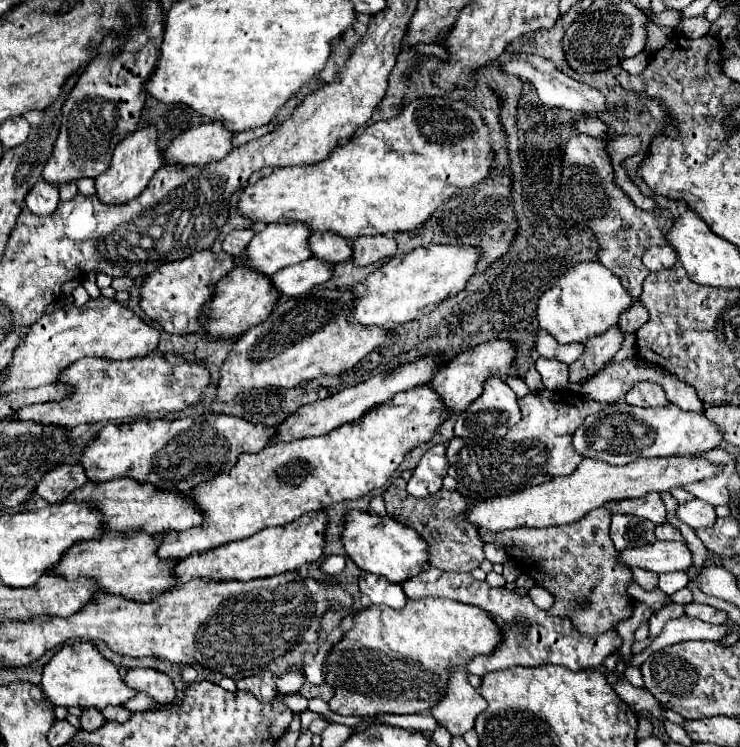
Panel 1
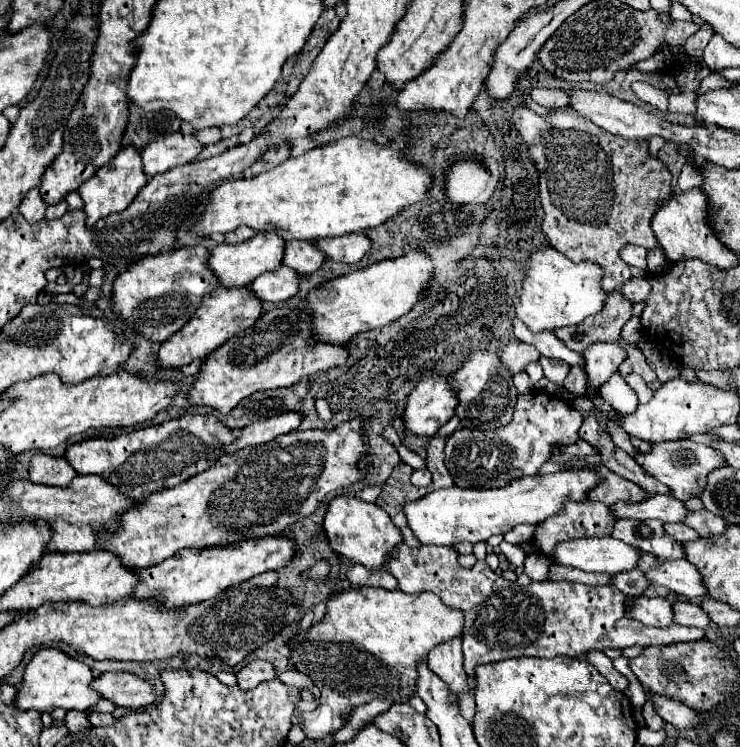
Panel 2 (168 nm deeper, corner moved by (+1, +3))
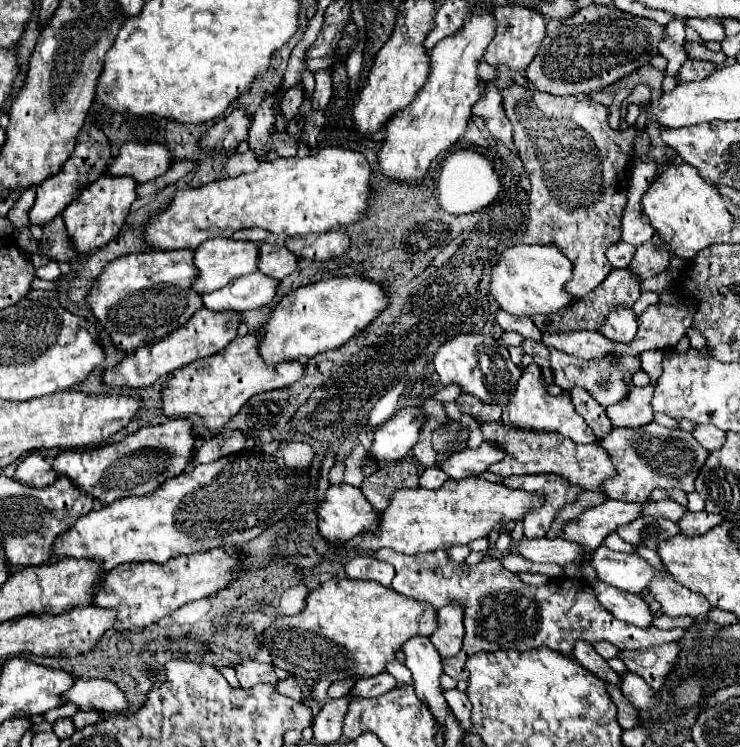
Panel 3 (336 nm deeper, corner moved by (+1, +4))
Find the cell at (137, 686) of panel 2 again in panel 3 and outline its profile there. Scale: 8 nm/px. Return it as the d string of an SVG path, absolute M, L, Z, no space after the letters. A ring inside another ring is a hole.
M75 679L71 689L63 693L63 699L83 711L93 709L103 715L127 709L127 699L123 691L119 691L111 681L105 679Z

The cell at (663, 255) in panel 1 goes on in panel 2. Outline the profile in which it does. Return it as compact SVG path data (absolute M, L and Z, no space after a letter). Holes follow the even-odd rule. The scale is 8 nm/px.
M631 244L629 248L623 248L623 260L629 266L639 266L643 270L647 270L647 254L649 254L649 250L643 248L643 246Z

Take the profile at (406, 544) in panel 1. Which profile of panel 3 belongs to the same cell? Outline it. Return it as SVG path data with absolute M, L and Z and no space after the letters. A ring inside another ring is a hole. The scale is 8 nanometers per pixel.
M345 483L329 485L329 489L325 491L325 499L317 507L317 527L319 527L319 533L329 543L345 543L363 531L373 531L377 529L377 521L379 521L379 515L373 509L373 505L363 497L361 489Z

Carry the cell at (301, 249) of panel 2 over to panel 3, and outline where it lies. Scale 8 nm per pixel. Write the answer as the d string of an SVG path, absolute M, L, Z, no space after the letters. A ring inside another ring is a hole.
M261 243L259 245L259 261L257 271L271 277L271 279L283 279L289 273L293 273L297 267L297 257L285 249L285 245L273 245L273 243Z

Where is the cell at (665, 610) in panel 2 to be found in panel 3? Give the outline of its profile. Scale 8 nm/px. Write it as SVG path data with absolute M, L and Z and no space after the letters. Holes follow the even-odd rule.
M593 581L591 587L595 589L599 603L609 613L613 613L617 619L631 623L631 625L637 625L637 627L649 627L651 625L653 615L649 611L649 605L639 595L625 593L625 591L615 589L607 583L601 583L601 581Z

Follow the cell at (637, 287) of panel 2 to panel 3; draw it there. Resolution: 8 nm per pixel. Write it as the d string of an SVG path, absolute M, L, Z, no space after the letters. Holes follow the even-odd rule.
M663 241L659 245L655 243L641 243L637 245L637 251L631 259L631 271L637 273L641 279L649 279L669 267L671 251L669 245Z

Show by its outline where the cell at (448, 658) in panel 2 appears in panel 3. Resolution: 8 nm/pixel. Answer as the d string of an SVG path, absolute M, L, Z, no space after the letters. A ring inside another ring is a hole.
M445 605L439 609L439 625L431 635L431 641L441 657L453 657L463 643L463 607Z

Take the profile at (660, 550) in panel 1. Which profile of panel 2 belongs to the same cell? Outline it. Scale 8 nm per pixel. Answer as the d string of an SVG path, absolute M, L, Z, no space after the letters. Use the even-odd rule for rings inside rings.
M611 536L605 538L581 538L561 542L555 548L555 562L573 566L585 572L619 574L639 566L643 552L631 544L619 542Z

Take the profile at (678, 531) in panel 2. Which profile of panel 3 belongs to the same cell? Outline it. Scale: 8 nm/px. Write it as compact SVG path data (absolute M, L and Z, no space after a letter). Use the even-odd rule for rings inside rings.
M699 511L699 513L687 513L687 517L683 517L683 521L679 521L681 533L685 535L703 535L709 529L713 529L715 525L719 525L723 521L723 515L717 513L707 513L707 511Z

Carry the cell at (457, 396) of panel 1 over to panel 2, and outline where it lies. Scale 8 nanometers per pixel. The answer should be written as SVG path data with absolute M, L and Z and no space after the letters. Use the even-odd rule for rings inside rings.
M431 374L425 376L417 382L417 386L413 388L413 392L409 394L405 412L403 412L403 420L405 420L405 428L417 436L433 436L455 412L457 406L457 394L455 390L451 390L451 376L447 374Z

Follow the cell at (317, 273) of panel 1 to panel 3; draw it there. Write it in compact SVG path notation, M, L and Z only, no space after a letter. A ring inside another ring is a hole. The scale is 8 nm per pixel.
M263 273L243 275L219 291L205 293L203 305L211 311L247 311L269 305L275 299L277 281L263 277Z

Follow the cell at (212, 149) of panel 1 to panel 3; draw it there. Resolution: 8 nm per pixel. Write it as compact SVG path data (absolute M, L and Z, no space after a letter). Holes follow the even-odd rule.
M125 143L119 155L107 165L107 175L111 177L133 177L135 183L147 183L157 179L169 169L169 149L157 143Z

